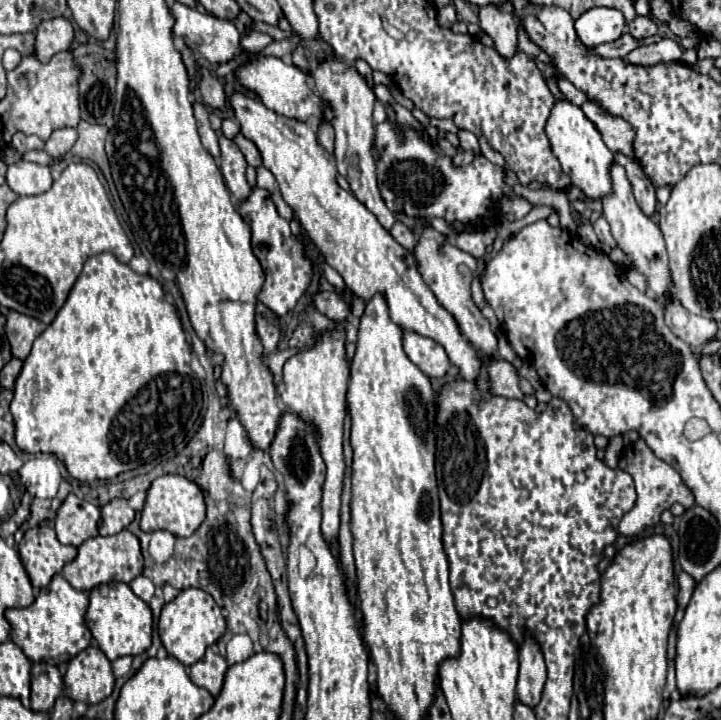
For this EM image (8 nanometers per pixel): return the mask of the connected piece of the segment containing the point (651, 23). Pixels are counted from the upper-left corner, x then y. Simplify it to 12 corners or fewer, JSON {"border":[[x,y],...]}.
{"border":[[637,16],[629,24],[635,38],[657,34],[651,16]]}

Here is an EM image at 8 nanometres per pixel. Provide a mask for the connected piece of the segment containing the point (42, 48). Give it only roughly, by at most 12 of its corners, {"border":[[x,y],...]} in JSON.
{"border":[[67,18],[43,20],[35,32],[41,62],[69,50],[75,34]]}

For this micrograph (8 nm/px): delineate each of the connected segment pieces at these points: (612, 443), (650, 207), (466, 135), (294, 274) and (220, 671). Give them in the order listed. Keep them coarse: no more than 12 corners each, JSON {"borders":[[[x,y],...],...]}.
{"borders":[[[621,435],[609,438],[604,463],[618,466],[619,454],[624,447]],[[615,154],[623,164],[639,208],[651,216],[655,212],[655,186],[633,158]],[[459,130],[459,146],[463,150],[479,152],[477,136],[467,130]],[[251,188],[237,212],[265,272],[257,298],[287,316],[313,276],[269,192]],[[211,648],[189,668],[189,678],[219,696],[227,662]]]}

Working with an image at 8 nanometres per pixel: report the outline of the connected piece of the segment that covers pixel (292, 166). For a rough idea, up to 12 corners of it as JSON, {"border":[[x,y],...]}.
{"border":[[239,92],[231,108],[283,200],[355,296],[441,344],[461,378],[525,396],[479,360],[305,122]]}

